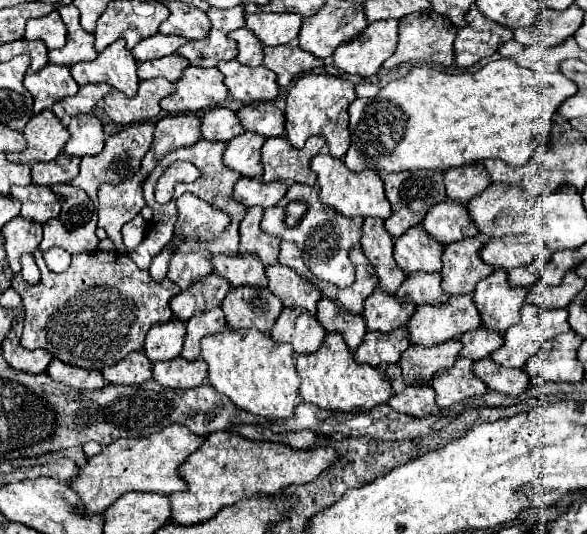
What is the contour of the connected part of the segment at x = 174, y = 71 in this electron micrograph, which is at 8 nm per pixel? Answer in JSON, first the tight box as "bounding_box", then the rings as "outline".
{"bounding_box":[139,54,189,82],"outline":[[[171,54],[171,56],[163,56],[157,60],[149,60],[149,62],[141,62],[139,64],[139,78],[141,80],[149,80],[149,78],[167,78],[169,82],[177,82],[181,78],[181,72],[189,66],[189,60],[179,56],[179,54]]]}

